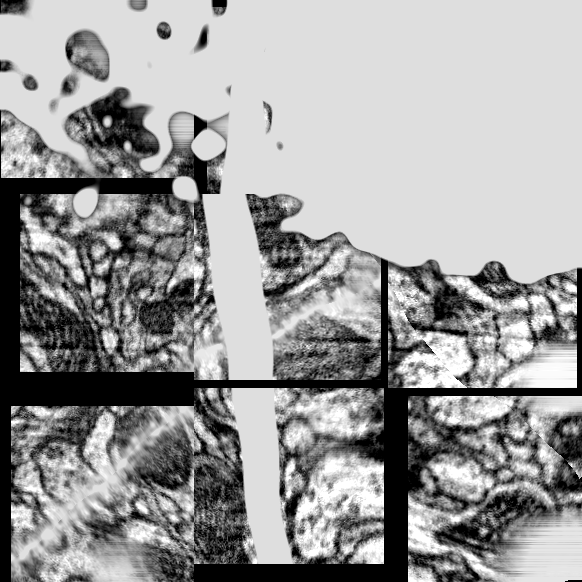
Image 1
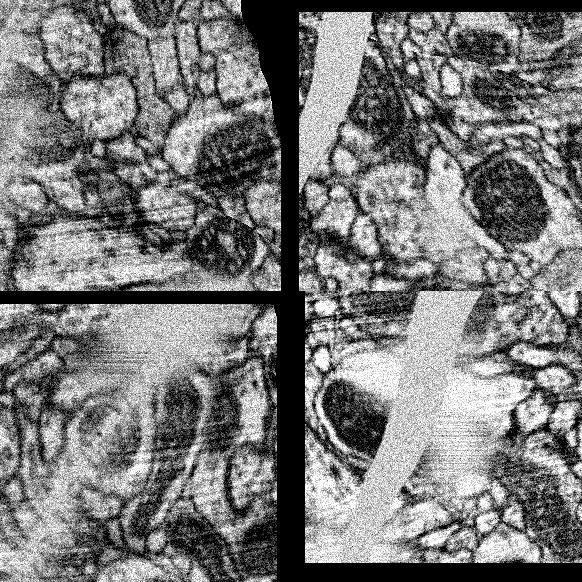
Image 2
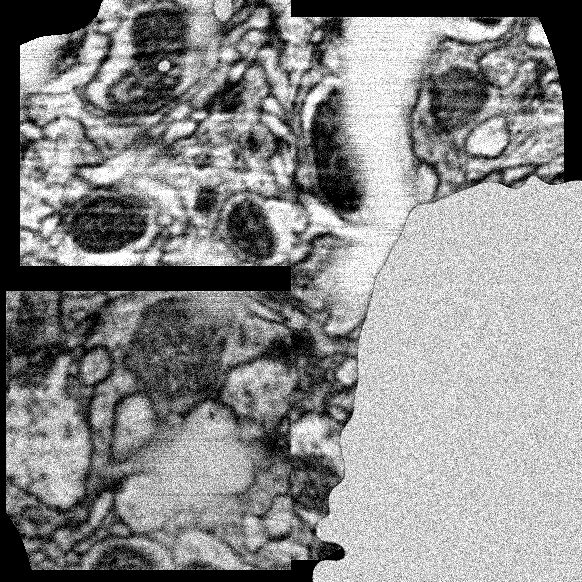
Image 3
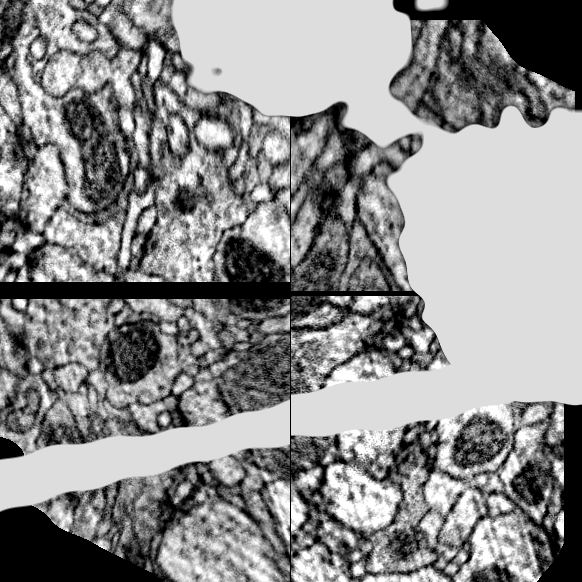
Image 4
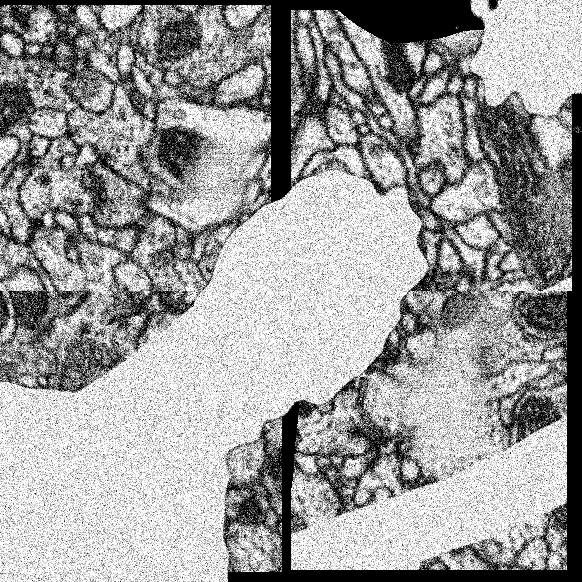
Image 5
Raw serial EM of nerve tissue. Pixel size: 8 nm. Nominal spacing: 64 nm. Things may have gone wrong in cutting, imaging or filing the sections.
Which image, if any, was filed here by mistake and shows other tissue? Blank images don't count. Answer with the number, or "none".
none

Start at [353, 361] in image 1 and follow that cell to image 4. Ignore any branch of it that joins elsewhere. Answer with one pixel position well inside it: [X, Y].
[269, 395]

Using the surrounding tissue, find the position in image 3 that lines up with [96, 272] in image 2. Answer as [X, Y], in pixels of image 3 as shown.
[38, 460]

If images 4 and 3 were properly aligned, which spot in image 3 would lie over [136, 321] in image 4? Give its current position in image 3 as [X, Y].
[129, 200]

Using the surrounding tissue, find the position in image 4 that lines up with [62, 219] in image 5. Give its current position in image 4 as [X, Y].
[151, 40]

